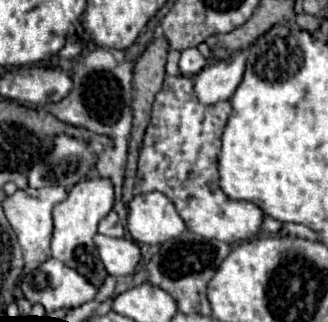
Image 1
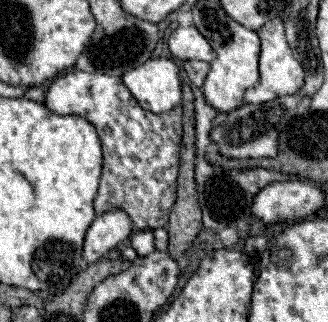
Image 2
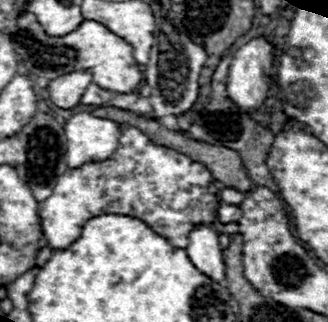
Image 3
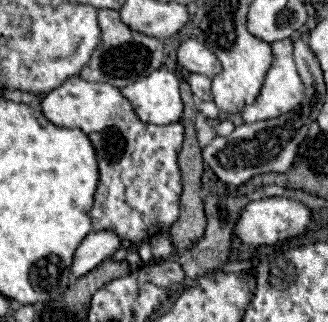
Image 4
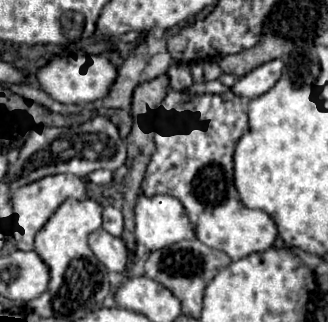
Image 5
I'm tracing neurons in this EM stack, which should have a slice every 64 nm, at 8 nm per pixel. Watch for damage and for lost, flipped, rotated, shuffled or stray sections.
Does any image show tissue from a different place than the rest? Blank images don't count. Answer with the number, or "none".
none

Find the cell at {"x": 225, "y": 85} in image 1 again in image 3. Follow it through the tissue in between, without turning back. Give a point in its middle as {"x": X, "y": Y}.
{"x": 203, "y": 249}

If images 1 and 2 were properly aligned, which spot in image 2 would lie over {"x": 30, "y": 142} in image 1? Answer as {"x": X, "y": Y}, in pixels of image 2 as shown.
{"x": 291, "y": 144}

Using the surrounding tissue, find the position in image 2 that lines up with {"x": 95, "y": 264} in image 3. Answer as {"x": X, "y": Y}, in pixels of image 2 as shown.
{"x": 41, "y": 143}

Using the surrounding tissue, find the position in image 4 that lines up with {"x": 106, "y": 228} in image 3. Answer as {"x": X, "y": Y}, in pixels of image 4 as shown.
{"x": 83, "y": 147}

